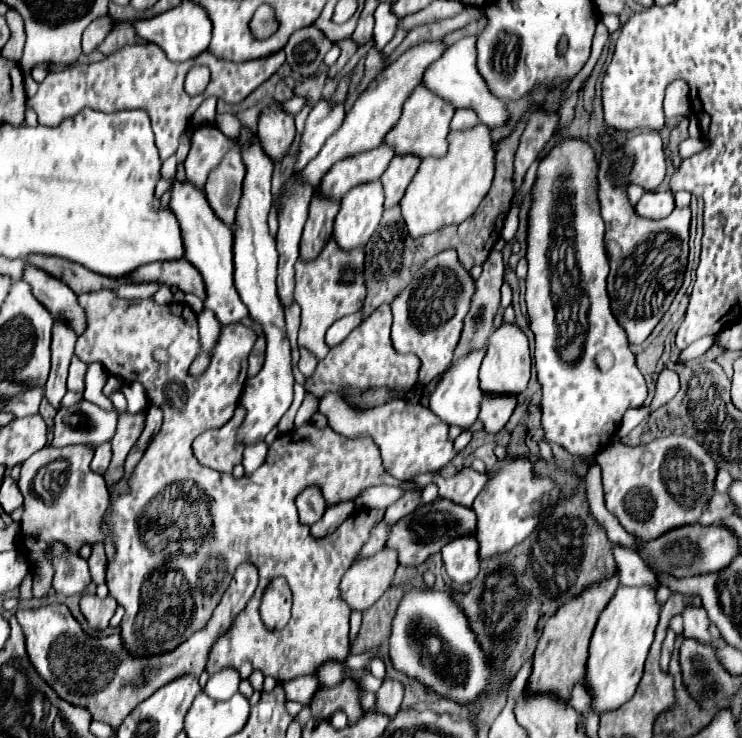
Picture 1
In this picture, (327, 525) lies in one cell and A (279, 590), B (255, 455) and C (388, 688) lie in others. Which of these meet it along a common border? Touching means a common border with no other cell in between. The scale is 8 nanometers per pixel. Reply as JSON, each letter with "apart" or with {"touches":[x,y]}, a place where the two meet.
{"A":"apart","B":"apart","C":"apart"}

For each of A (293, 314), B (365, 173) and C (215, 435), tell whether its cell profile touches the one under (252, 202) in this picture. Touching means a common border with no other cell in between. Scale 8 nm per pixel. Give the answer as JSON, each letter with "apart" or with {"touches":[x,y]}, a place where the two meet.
{"A":{"touches":[286,328]},"B":"apart","C":{"touches":[240,425]}}

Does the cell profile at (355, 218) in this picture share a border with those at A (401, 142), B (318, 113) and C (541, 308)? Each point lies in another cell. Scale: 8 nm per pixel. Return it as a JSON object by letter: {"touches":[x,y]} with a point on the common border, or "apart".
{"A":"apart","B":"apart","C":"apart"}

